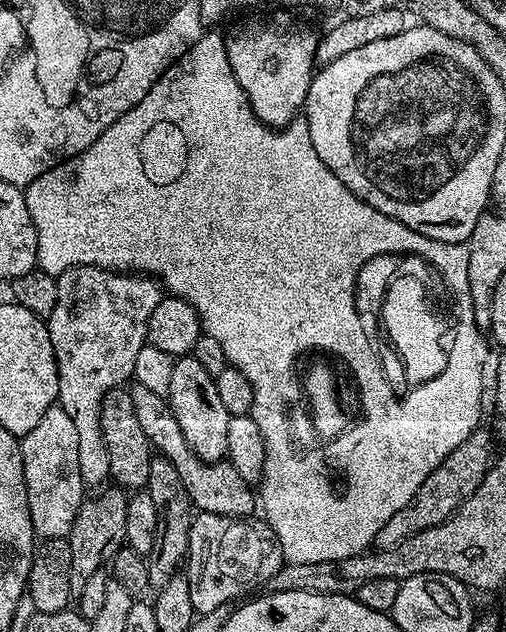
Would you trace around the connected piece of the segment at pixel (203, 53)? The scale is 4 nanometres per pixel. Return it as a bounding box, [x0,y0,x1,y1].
[24,31,487,562]

